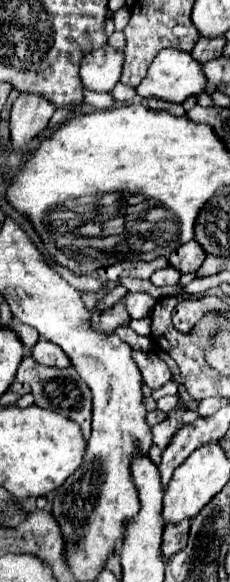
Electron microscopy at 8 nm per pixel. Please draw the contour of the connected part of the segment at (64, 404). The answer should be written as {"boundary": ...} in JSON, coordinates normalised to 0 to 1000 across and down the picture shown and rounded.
{"boundary":[[[113,615],[113,619],[96,619],[96,625],[78,632],[70,653],[130,660],[157,698],[235,704],[235,708],[270,711],[278,718],[304,718],[313,725],[330,725],[348,732],[365,756],[383,756],[391,722],[400,722],[400,677],[391,677],[391,667],[365,660],[365,653],[339,646],[339,639],[322,632],[261,636],[261,632],[217,632],[217,629],[165,629],[139,615]]]}

